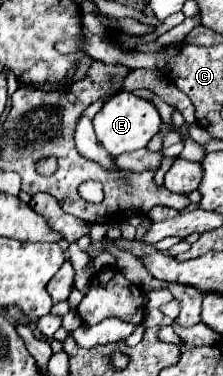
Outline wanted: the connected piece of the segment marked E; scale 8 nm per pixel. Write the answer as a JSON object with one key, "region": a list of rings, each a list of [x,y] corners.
{"region":[[[118,92],[114,94],[104,106],[102,110],[94,116],[94,130],[96,136],[100,140],[100,144],[112,154],[112,156],[120,156],[124,152],[132,152],[138,148],[144,148],[150,138],[160,130],[160,114],[156,110],[156,106],[148,100],[142,100],[138,96],[134,96],[132,92]]]}

